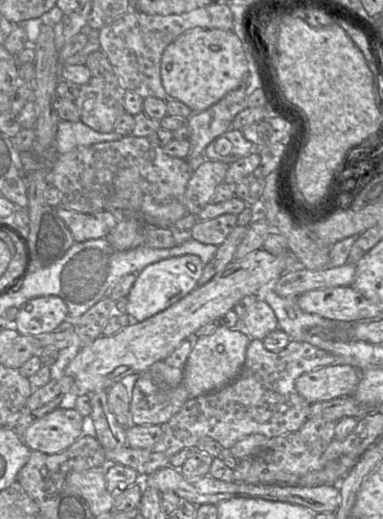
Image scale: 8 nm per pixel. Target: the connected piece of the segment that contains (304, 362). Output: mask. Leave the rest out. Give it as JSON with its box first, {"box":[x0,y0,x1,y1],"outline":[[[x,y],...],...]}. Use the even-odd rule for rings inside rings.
{"box":[105,339,336,481],"outline":[[[251,339],[246,351],[245,363],[235,380],[221,389],[188,399],[177,414],[167,423],[161,425],[163,434],[152,447],[136,449],[123,446],[105,450],[107,464],[120,464],[130,467],[138,472],[142,481],[142,478],[169,466],[170,459],[176,453],[185,447],[197,446],[204,437],[210,437],[218,441],[223,448],[231,449],[238,441],[248,435],[261,434],[273,439],[283,434],[296,432],[309,418],[311,407],[311,404],[296,391],[296,379],[315,369],[334,365],[335,362],[336,358],[332,354],[307,342],[290,341],[282,351],[271,352],[264,347],[262,340]]]}

